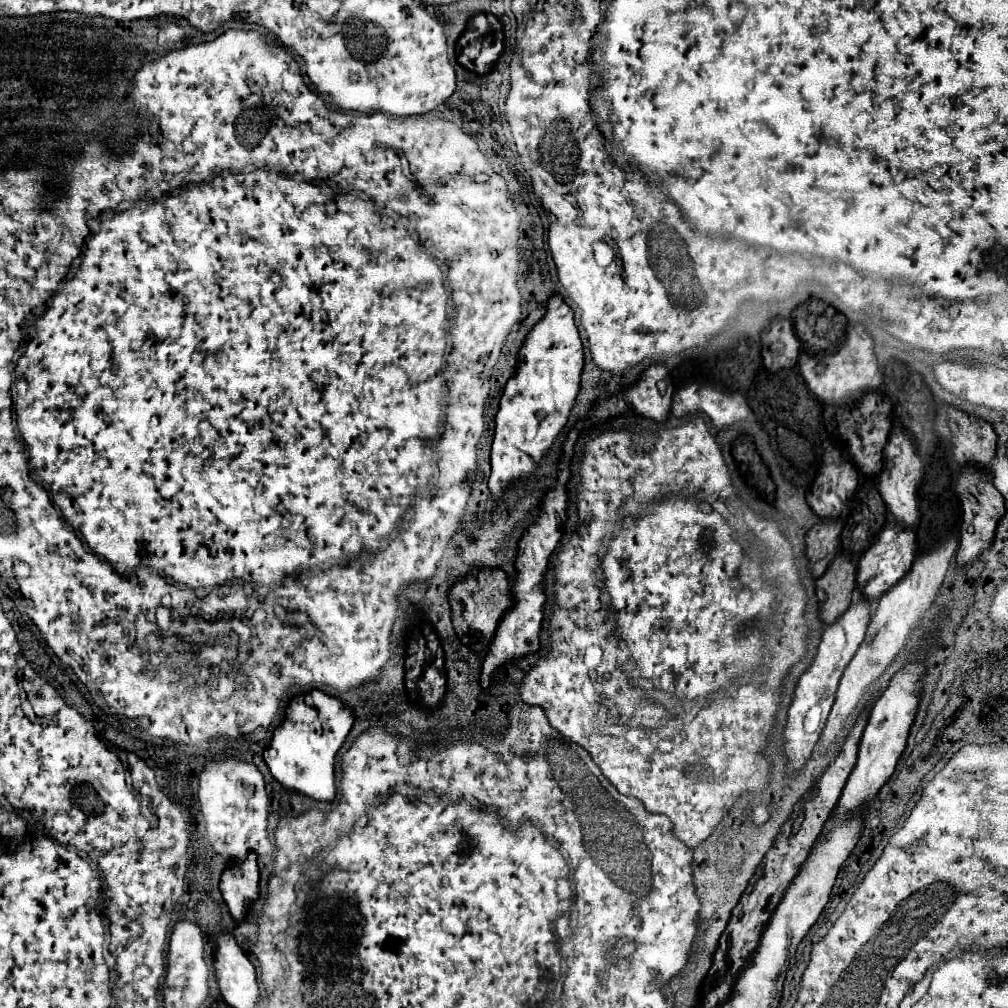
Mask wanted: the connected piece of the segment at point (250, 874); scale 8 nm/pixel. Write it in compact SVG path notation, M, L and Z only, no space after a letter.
M249 852L241 864L227 864L219 882L221 894L235 920L245 918L249 902L255 902L259 896L259 870L255 860L257 854Z

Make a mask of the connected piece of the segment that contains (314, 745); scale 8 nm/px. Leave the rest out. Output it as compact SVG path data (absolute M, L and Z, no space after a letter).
M293 698L285 708L285 720L275 728L271 742L263 752L275 780L279 780L285 788L293 788L323 802L331 802L335 798L335 754L353 724L353 712L349 712L341 700L333 698L329 702L335 702L335 706L323 704L321 710L317 710L315 706L307 706L303 698Z

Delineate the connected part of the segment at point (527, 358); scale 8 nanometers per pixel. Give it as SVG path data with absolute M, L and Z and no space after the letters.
M559 294L549 296L545 316L531 328L531 332L523 340L523 346L519 350L519 362L521 364L517 372L505 384L505 392L499 402L499 412L495 416L497 424L495 424L495 438L491 448L491 478L489 478L489 490L495 498L495 504L499 504L505 488L513 480L531 474L539 466L539 460L547 454L553 440L557 438L561 428L567 424L569 412L579 392L579 380L581 380L579 376L583 368L583 346L581 346L581 338L573 320L573 310L563 302Z

